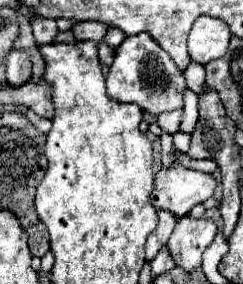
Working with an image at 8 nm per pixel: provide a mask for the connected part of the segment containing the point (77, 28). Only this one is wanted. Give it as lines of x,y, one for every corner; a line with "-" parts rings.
78,22
74,24
74,36
76,40
92,40
100,44
106,36
108,26
102,26
102,22

